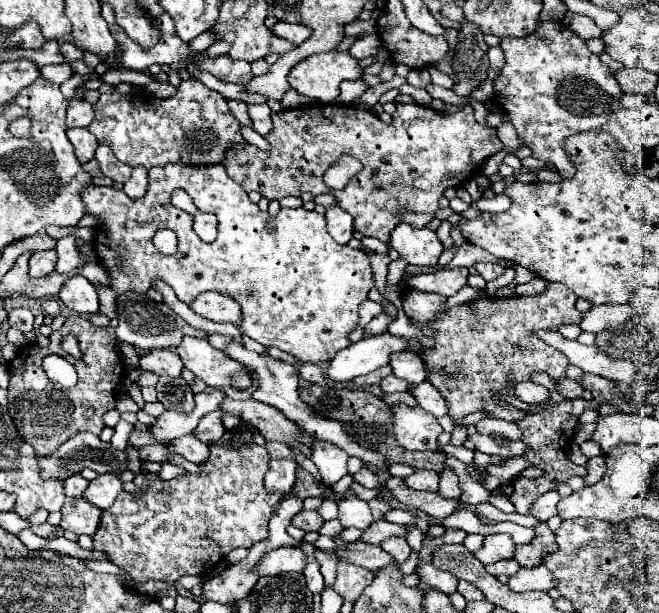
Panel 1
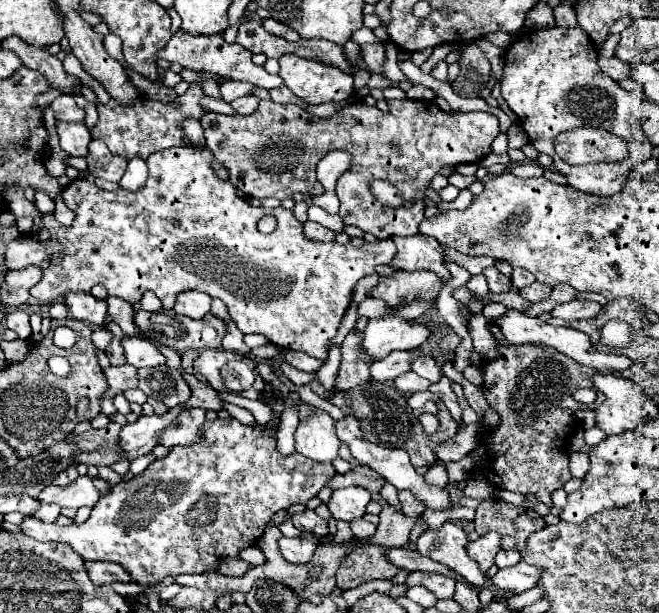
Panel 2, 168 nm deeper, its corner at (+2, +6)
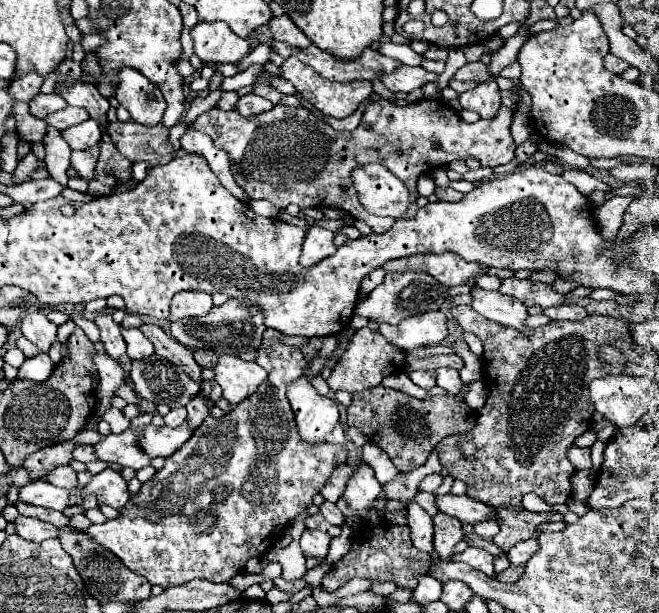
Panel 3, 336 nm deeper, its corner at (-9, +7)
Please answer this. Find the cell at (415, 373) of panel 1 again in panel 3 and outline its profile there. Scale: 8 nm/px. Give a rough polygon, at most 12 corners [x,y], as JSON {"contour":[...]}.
{"contour":[[453,368],[437,370],[437,384],[457,394],[463,386],[459,372]]}

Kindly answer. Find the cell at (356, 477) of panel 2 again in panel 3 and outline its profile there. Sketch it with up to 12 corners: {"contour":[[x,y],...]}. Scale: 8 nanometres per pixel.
{"contour":[[349,464],[335,468],[323,496],[329,502],[337,502],[343,494],[347,480],[357,470]]}

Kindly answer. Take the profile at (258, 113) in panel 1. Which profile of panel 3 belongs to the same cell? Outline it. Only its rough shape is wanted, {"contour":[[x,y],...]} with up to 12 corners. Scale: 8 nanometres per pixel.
{"contour":[[259,94],[241,96],[235,110],[241,116],[261,114],[273,108]]}

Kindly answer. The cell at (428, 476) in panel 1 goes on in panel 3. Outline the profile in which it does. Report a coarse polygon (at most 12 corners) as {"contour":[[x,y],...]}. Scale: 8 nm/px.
{"contour":[[417,504],[407,506],[411,540],[433,552],[433,520]]}

